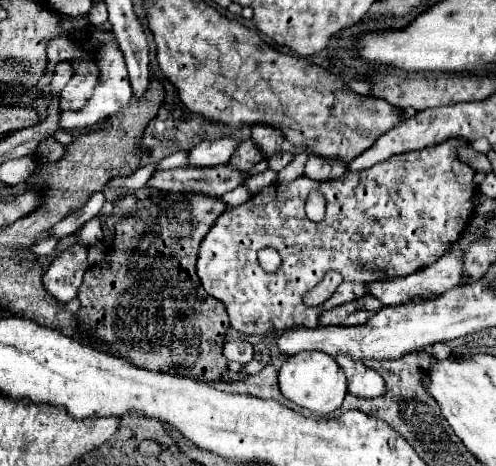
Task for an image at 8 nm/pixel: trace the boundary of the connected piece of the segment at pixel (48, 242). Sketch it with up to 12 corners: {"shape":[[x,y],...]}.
{"shape":[[41,237],[29,251],[47,257],[55,251],[57,237]]}

